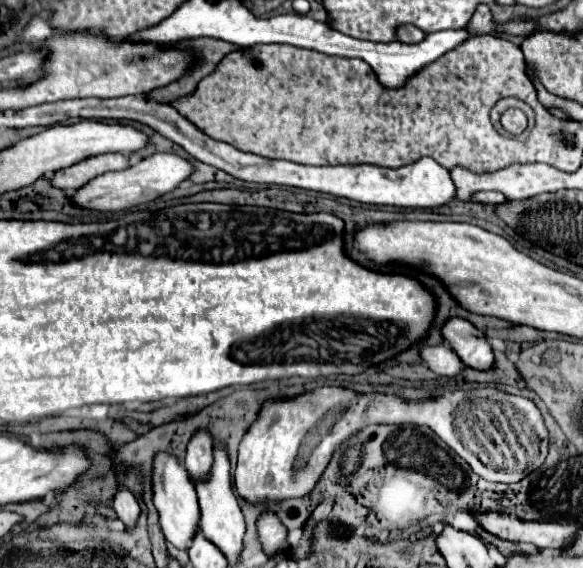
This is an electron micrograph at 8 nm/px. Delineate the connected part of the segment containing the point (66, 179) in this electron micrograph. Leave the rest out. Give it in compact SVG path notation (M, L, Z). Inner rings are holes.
M101 154L95 158L87 158L83 162L77 162L69 168L57 170L53 176L53 186L61 190L79 190L89 180L113 172L113 170L125 170L129 168L129 158L123 154Z

